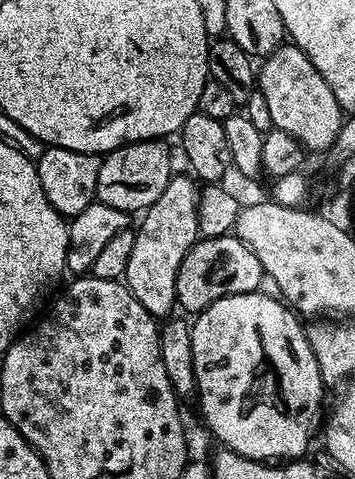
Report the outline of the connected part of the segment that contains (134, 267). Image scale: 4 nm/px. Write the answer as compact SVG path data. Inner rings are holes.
M175 174L168 181L168 189L156 197L151 207L141 216L142 224L134 231L132 258L124 276L126 288L155 317L166 317L177 304L176 277L180 263L199 241L198 192L199 184L189 174Z

